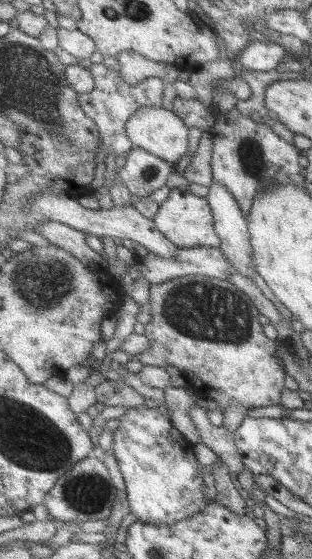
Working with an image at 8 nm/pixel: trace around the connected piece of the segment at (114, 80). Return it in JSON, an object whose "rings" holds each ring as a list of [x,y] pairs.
{"rings":[[[102,62],[93,63],[90,70],[95,78],[95,87],[87,93],[80,93],[80,106],[98,125],[100,139],[103,142],[107,158],[109,158],[108,155],[125,156],[133,148],[133,142],[127,132],[129,118],[142,107],[161,107],[163,105],[164,80],[151,77],[141,83],[129,85],[123,81],[118,73],[107,69]]]}

